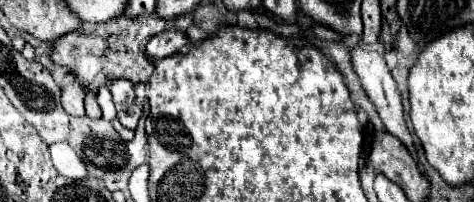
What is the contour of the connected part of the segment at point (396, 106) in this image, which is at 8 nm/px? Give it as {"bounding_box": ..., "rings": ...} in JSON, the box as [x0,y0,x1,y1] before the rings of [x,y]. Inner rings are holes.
{"bounding_box":[350,45,416,157],"rings":[[[360,45],[352,47],[350,53],[352,53],[352,67],[354,67],[356,75],[360,77],[360,83],[362,83],[362,87],[364,87],[366,95],[368,95],[370,101],[376,105],[376,111],[378,111],[378,115],[380,115],[386,131],[392,133],[392,135],[396,135],[396,137],[410,149],[410,153],[416,157],[416,151],[414,151],[414,147],[412,147],[412,137],[410,137],[410,133],[408,133],[408,129],[406,129],[406,121],[404,121],[404,115],[402,115],[402,95],[400,95],[400,91],[398,91],[398,85],[396,85],[390,69],[388,69],[384,57],[378,55],[376,51],[366,51],[366,49],[362,49]]]}

